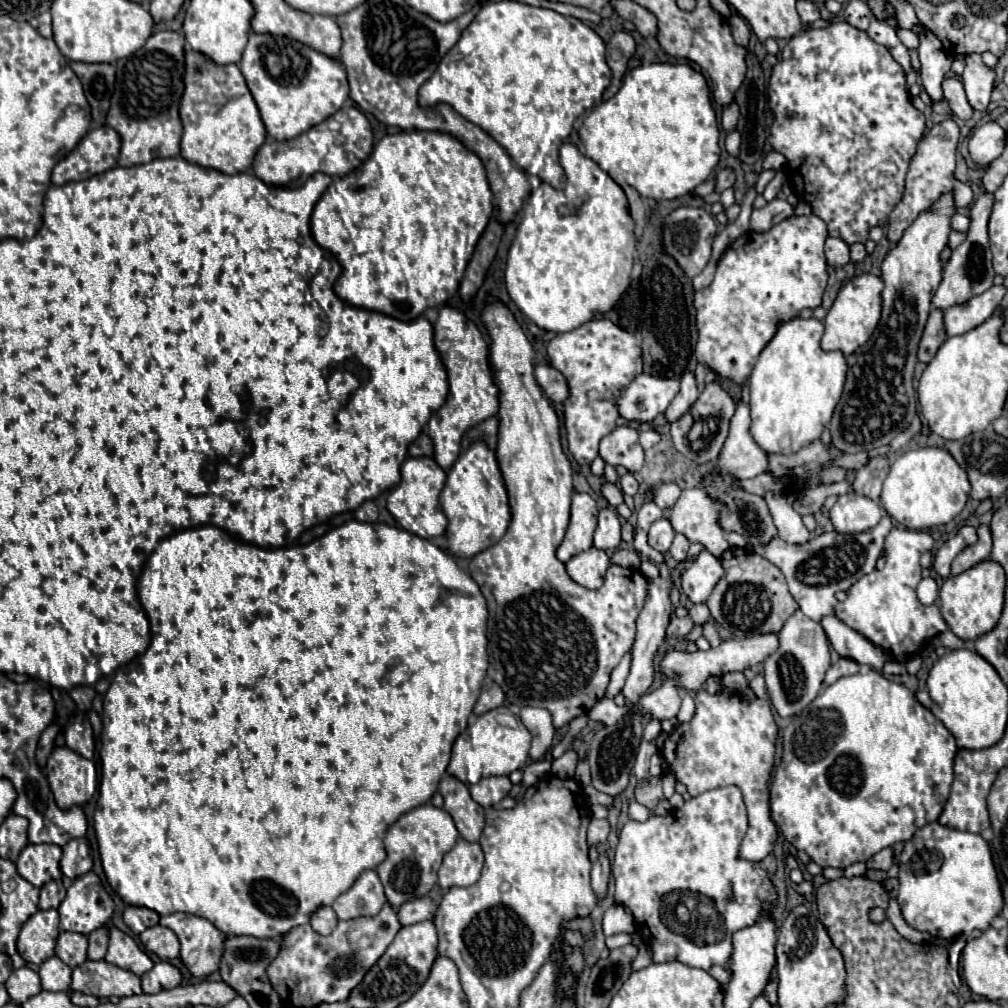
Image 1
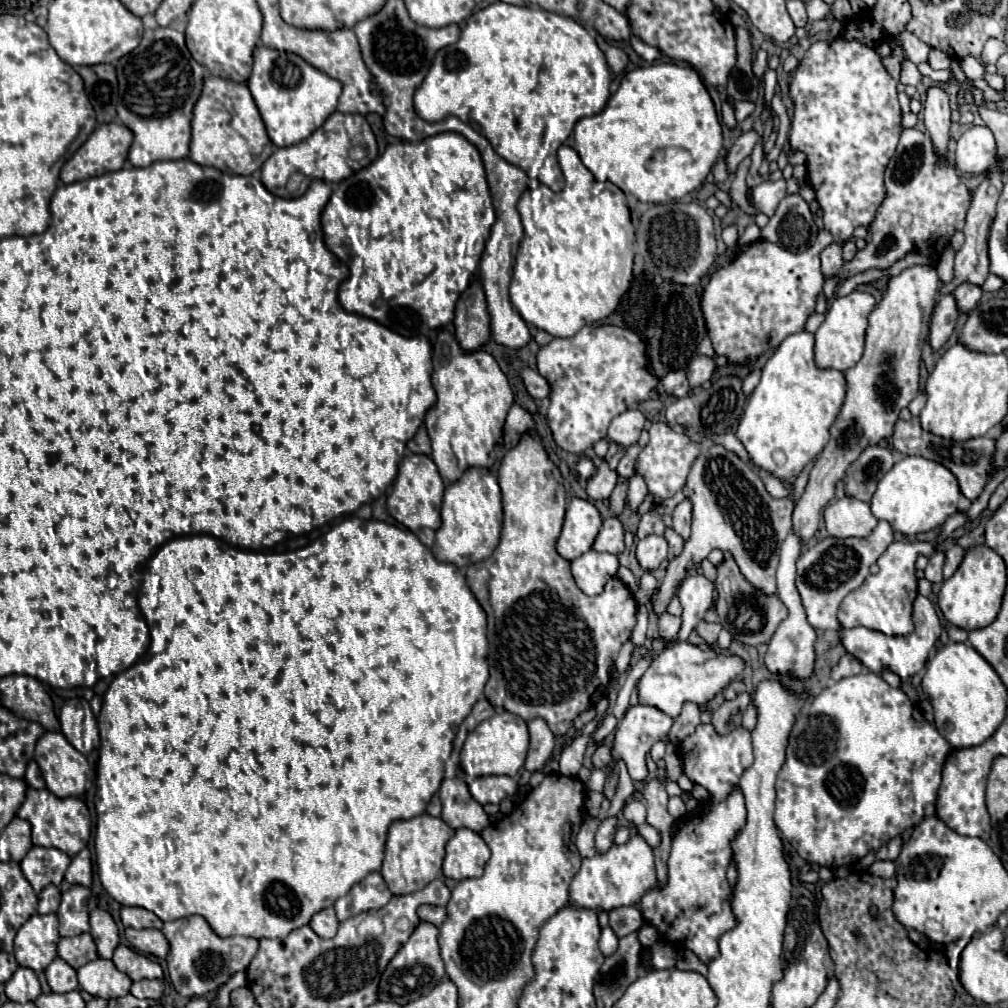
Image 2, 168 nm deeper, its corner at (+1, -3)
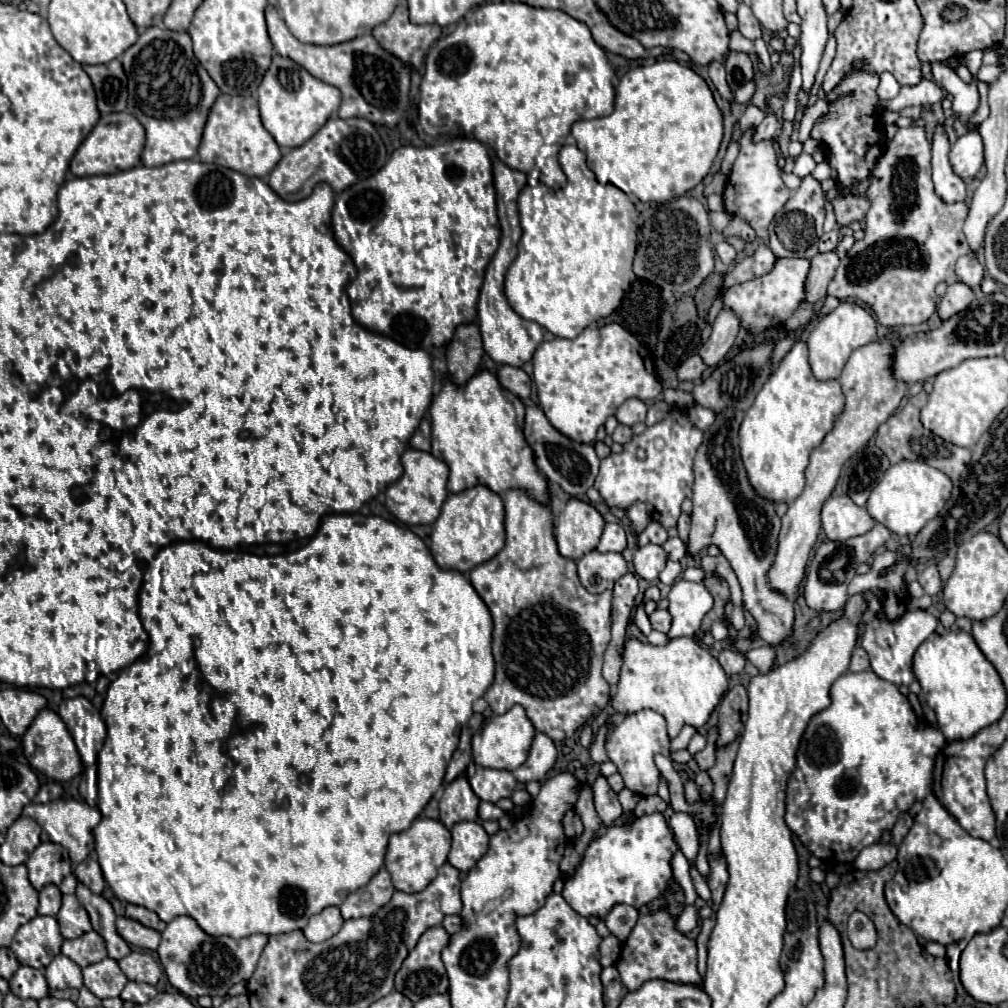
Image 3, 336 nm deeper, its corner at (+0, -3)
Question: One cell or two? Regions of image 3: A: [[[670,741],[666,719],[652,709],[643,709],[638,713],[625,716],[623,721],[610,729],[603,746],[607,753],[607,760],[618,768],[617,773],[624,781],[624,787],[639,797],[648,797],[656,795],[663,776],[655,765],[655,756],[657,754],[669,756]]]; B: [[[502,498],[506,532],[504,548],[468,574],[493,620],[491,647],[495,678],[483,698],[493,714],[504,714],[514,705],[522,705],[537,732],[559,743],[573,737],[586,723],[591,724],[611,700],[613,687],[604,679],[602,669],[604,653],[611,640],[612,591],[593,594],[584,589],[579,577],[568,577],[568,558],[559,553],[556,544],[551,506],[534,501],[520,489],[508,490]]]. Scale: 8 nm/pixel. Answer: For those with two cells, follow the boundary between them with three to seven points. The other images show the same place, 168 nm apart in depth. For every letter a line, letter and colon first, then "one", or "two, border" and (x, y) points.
A: one
B: one

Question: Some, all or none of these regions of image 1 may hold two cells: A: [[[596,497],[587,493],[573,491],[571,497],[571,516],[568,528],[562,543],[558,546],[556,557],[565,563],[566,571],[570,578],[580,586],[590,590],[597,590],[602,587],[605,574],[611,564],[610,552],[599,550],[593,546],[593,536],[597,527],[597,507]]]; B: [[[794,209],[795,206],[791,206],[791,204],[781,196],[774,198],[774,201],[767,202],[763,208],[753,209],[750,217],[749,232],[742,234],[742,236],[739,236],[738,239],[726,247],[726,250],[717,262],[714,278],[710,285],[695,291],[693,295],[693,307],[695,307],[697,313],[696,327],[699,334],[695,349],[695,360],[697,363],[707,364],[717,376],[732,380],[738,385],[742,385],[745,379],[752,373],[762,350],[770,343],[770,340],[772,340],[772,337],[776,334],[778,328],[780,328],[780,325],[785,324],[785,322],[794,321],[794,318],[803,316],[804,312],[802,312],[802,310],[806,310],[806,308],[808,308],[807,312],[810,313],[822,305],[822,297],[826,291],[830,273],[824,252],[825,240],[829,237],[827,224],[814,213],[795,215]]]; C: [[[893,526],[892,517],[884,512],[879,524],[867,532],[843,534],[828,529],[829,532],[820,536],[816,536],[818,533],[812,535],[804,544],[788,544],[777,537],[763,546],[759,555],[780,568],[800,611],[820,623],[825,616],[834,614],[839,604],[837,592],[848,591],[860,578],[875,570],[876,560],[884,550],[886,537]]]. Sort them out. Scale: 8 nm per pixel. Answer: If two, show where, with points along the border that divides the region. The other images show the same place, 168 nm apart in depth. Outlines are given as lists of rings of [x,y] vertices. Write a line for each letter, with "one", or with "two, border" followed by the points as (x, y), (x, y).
A: two, border (592, 544), (587, 549), (575, 553), (565, 563)
B: two, border (794, 215), (787, 217), (776, 225), (772, 225), (766, 231), (749, 231)
C: one

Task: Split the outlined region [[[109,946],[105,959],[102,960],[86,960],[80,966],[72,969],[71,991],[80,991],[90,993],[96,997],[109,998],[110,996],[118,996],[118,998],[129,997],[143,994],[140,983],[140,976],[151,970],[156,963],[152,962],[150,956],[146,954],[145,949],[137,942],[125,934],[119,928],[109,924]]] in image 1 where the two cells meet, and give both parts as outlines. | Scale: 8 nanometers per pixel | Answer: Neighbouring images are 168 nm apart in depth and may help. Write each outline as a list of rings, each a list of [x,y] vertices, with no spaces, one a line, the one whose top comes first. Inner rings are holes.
[[[109,924],[109,946],[105,957],[106,962],[118,966],[140,977],[154,967],[156,960],[152,962],[145,949],[125,934],[119,928]]]
[[[86,960],[72,969],[71,991],[90,993],[96,997],[118,998],[143,994],[140,977],[102,960]]]

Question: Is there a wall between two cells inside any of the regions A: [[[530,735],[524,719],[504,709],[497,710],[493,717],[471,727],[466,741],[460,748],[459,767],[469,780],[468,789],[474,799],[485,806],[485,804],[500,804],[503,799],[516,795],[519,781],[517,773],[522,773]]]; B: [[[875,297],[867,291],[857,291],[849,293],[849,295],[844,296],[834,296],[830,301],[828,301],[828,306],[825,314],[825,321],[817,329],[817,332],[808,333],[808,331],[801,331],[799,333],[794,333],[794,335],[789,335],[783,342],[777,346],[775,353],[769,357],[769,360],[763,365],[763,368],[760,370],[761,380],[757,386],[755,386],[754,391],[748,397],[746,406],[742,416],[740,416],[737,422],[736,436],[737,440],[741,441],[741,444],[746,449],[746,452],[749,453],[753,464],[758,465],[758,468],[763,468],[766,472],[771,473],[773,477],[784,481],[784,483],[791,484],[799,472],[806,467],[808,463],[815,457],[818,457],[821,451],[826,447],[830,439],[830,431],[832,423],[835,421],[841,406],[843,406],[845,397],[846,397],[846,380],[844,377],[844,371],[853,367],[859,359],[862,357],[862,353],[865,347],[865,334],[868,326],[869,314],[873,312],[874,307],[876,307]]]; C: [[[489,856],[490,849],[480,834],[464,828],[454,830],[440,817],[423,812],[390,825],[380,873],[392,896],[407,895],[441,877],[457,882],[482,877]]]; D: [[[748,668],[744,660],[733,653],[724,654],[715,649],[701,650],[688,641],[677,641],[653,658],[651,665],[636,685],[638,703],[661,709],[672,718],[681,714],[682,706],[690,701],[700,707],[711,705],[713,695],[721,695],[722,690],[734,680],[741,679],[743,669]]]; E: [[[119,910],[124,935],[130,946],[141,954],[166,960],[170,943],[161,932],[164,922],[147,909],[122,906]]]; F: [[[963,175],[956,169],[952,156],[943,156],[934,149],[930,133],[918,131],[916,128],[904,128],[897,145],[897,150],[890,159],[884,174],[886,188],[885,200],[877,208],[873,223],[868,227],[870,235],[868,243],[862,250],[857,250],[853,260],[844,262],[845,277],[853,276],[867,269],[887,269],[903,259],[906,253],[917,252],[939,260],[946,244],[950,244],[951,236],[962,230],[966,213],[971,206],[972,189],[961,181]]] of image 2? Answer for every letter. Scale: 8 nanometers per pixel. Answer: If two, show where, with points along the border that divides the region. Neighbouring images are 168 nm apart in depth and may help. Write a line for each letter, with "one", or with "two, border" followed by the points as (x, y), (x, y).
A: two, border (516, 779), (507, 775), (482, 775), (469, 780)
B: two, border (814, 333), (813, 358), (815, 362), (823, 368), (837, 368), (843, 372)
C: two, border (456, 830), (444, 846), (444, 856), (441, 864), (442, 876)
D: one
E: two, border (124, 928), (154, 927), (160, 930)
F: one

